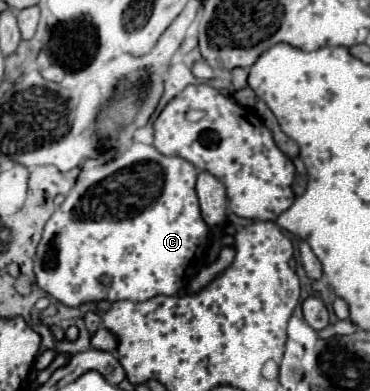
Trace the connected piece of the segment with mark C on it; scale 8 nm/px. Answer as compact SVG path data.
M133 144L129 150L119 154L115 160L109 160L109 164L97 164L95 168L85 170L81 174L81 178L77 180L77 184L73 186L73 190L69 192L69 196L65 198L65 202L55 210L55 214L45 224L43 238L37 246L35 268L33 268L37 286L41 290L45 290L47 294L51 294L53 298L57 298L61 304L71 306L71 308L87 304L87 302L101 302L101 300L143 302L143 300L149 300L153 296L159 296L159 294L163 294L163 296L177 294L205 264L203 258L205 258L205 246L209 240L209 226L201 218L201 210L199 210L199 198L195 192L197 176L199 176L199 170L191 162L187 162L179 156L165 156L155 146L149 146L149 144Z

